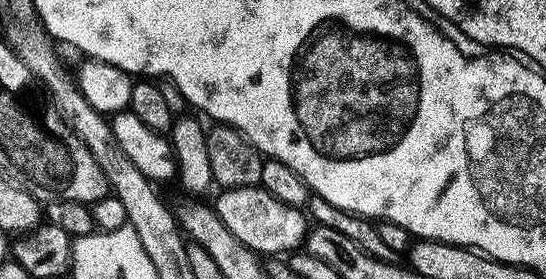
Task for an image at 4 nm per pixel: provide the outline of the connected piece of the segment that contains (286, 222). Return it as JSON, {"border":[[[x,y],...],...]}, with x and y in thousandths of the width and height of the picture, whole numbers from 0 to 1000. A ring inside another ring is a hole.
{"border":[[[474,663],[408,677],[403,706],[390,720],[394,767],[471,914],[518,914],[527,900],[540,900],[557,875],[566,824],[566,792],[553,746],[515,728],[493,685]],[[520,903],[520,907],[518,907]]]}

